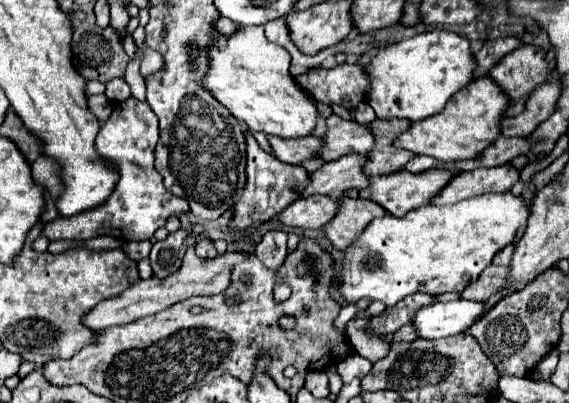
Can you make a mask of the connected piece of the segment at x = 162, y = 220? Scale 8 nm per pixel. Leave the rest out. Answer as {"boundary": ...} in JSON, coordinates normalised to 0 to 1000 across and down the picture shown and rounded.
{"boundary":[[[228,241],[214,256],[200,261],[200,275],[186,305],[179,305],[176,330],[169,340],[172,380],[204,404],[211,419],[211,449],[204,454],[200,479],[190,499],[162,524],[130,533],[130,538],[105,538],[77,558],[74,583],[88,598],[102,593],[162,593],[176,583],[197,583],[218,598],[260,598],[271,578],[292,558],[299,538],[316,538],[330,529],[330,499],[323,489],[302,484],[278,424],[271,419],[271,365],[281,345],[278,295],[271,290],[267,270],[257,256]]]}

